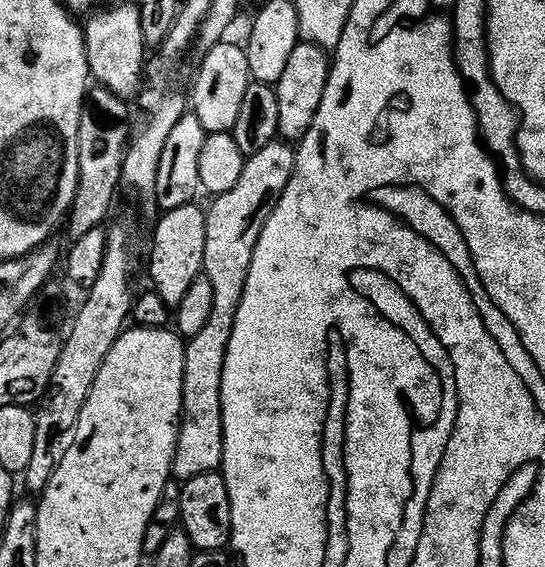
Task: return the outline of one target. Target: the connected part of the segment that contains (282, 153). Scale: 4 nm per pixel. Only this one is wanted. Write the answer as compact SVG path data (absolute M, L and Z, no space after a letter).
M279 137L274 138L270 141L270 145L265 145L263 149L258 149L258 153L245 158L242 173L238 173L238 181L234 181L231 189L226 189L226 193L215 196L211 200L212 204L207 204L204 212L206 253L202 273L214 289L214 306L210 309L210 317L206 325L202 325L200 332L187 336L184 345L180 428L172 458L171 478L183 481L190 477L198 477L198 473L220 471L222 461L222 365L226 361L226 345L230 345L230 333L234 329L238 301L242 301L242 289L246 289L246 273L250 269L250 257L254 257L254 245L258 245L262 225L266 225L278 197L282 197L282 189L286 189L286 181L290 181L295 164L296 153L293 144Z

